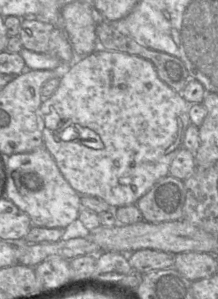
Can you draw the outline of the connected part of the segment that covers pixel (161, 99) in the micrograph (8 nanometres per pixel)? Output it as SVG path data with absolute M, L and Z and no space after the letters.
M98 47L91 54L76 58L70 65L62 64L60 83L55 92L44 99L38 109L38 126L43 134L43 145L53 156L61 174L69 185L81 196L101 198L113 209L134 205L146 194L161 178L169 175L171 162L183 148L183 138L188 126L191 124L188 103L180 93L177 93L165 84L157 75L153 63L136 55L105 50Z

